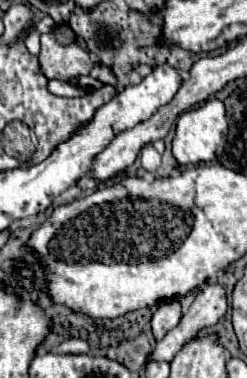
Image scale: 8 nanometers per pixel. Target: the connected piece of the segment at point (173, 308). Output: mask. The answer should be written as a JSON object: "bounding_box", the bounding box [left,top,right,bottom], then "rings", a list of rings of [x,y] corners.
{"bounding_box":[152,300,182,340],"rings":[[[176,300],[162,304],[154,316],[152,316],[152,334],[156,340],[162,340],[166,336],[166,332],[170,332],[174,326],[178,326],[182,318],[182,310],[180,304]]]}

